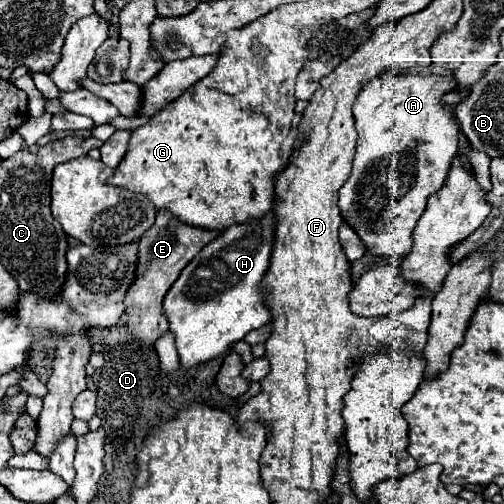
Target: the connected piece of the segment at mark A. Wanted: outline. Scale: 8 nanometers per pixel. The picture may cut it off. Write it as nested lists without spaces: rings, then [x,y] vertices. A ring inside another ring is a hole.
[[[396,66],[384,70],[356,96],[352,106],[356,118],[358,146],[354,154],[352,174],[346,184],[340,188],[340,212],[342,218],[356,230],[356,234],[366,242],[366,248],[374,256],[398,256],[404,258],[412,248],[412,232],[416,228],[418,218],[426,210],[426,200],[430,194],[438,192],[444,186],[448,168],[452,158],[458,152],[458,120],[454,112],[444,104],[444,94],[452,92],[456,86],[456,78],[452,70],[430,66],[412,66],[406,70],[398,70]]]

